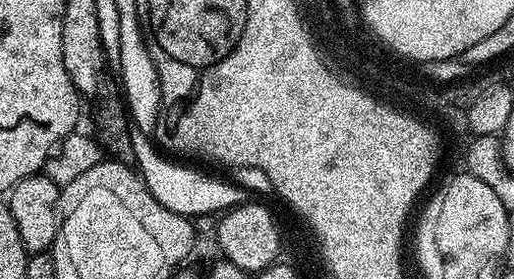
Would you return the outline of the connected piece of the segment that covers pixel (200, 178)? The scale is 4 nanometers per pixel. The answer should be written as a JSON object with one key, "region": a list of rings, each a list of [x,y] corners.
{"region":[[[133,123],[129,127],[131,157],[138,164],[137,171],[142,177],[142,182],[152,192],[152,196],[156,197],[164,208],[178,215],[195,218],[198,215],[213,215],[233,209],[234,206],[241,205],[245,201],[246,195],[236,185],[164,158],[166,156],[157,148],[155,141],[148,134]]]}

